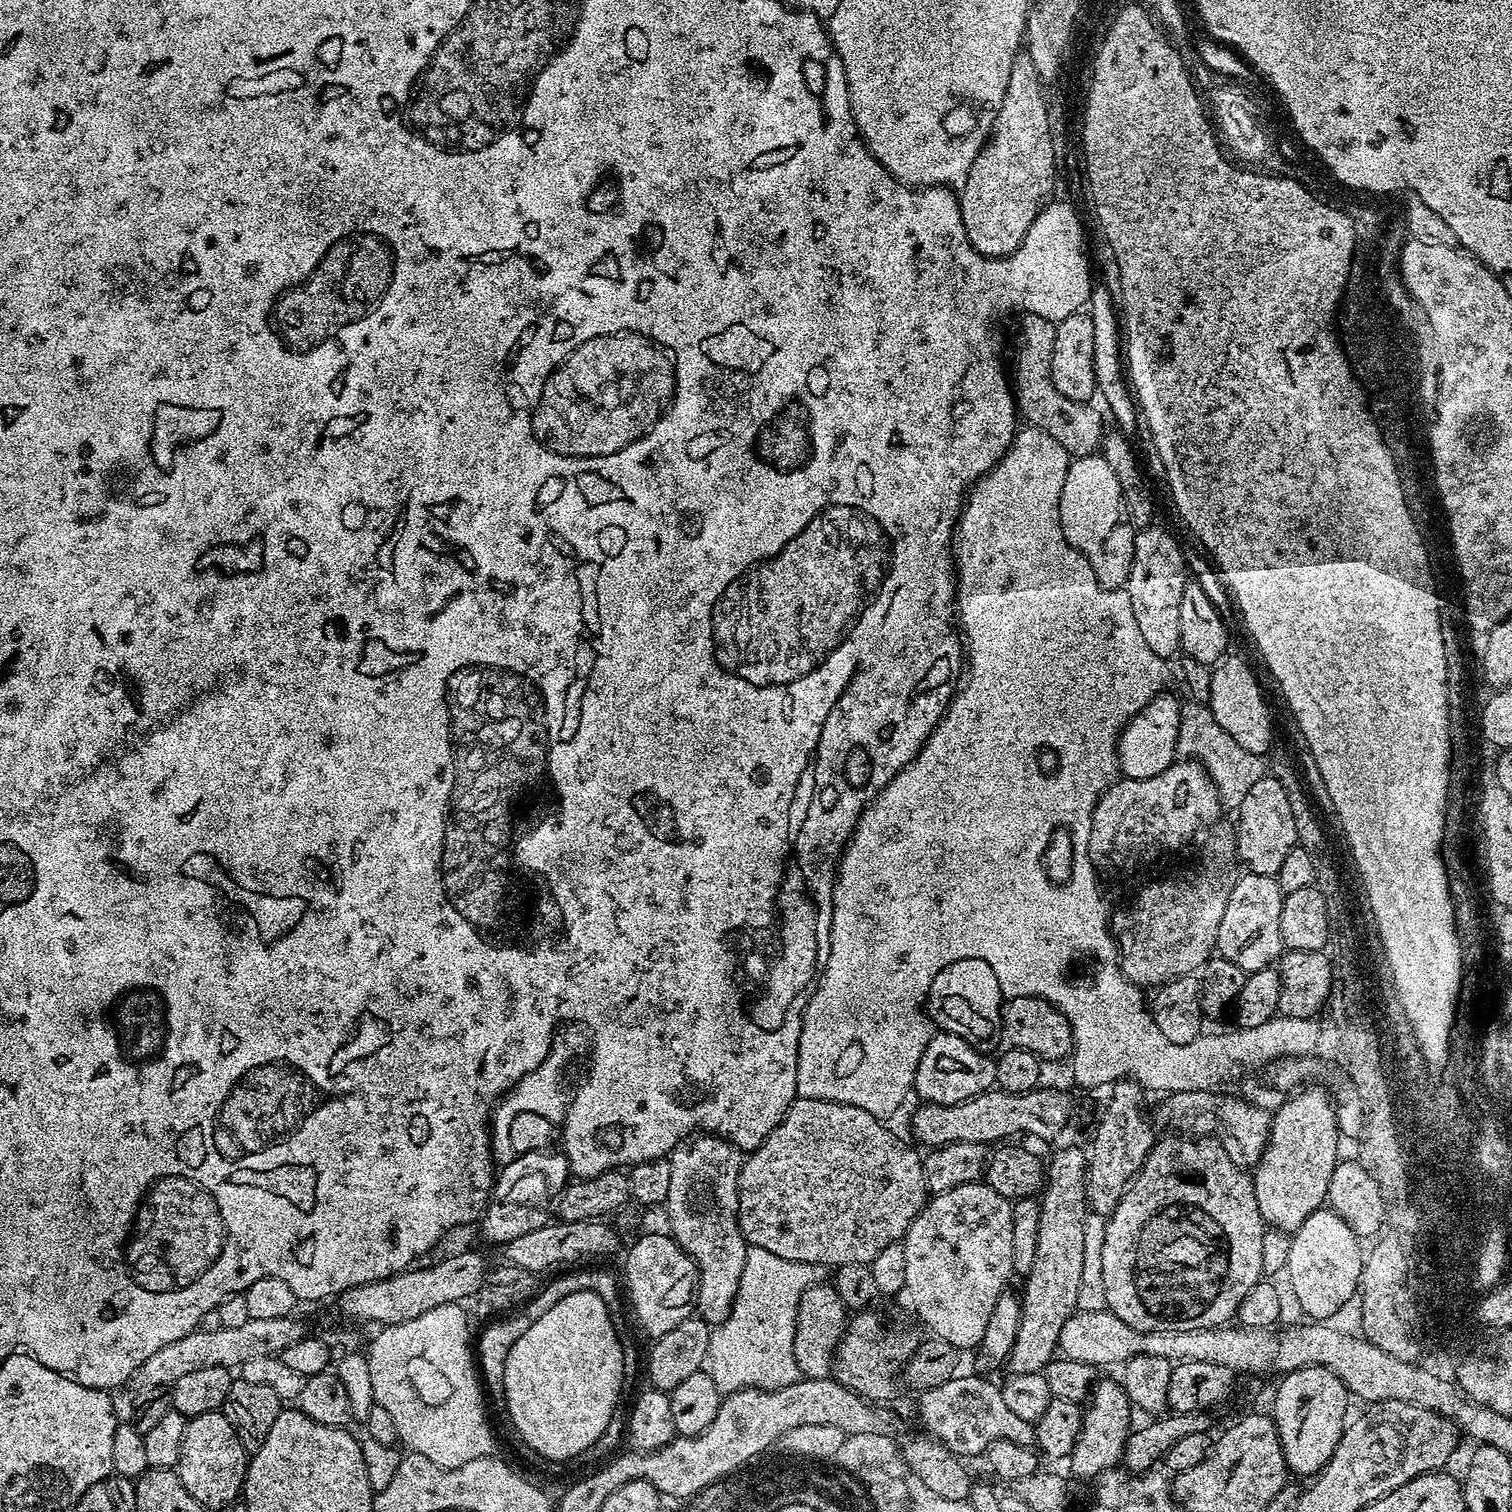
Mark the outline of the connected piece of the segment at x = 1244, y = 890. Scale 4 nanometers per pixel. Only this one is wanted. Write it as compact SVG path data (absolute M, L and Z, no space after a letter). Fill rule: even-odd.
M1245 871L1243 875L1237 878L1236 885L1231 885L1228 888L1226 910L1222 910L1222 922L1218 922L1216 952L1222 958L1234 962L1234 966L1238 966L1247 974L1249 972L1257 972L1263 968L1273 967L1285 951L1284 943L1282 942L1282 929L1280 929L1284 892L1274 876L1254 874L1249 871Z

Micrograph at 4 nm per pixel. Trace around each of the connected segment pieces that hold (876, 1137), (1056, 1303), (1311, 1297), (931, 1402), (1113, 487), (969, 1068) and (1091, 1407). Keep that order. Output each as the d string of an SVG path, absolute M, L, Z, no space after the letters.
M798 1098L786 1110L786 1114L782 1118L782 1122L778 1122L778 1126L774 1126L774 1130L770 1130L770 1134L760 1143L756 1149L747 1153L743 1166L740 1168L740 1177L738 1178L738 1222L745 1240L754 1248L765 1248L770 1250L770 1254L778 1254L778 1258L790 1258L798 1262L806 1262L807 1264L815 1264L823 1266L823 1264L832 1264L831 1266L839 1266L841 1264L849 1264L850 1262L858 1262L859 1264L871 1265L874 1258L878 1258L878 1254L882 1254L882 1250L886 1250L886 1246L903 1241L904 1236L908 1232L909 1226L912 1225L912 1220L922 1209L924 1209L926 1201L929 1199L930 1193L926 1182L924 1181L924 1166L922 1163L921 1153L916 1153L917 1149L911 1143L903 1144L890 1129L887 1128L885 1121L874 1114L866 1114L866 1110L858 1110L858 1106L846 1106L838 1102L826 1102L818 1098Z
M1064 1148L1046 1164L1046 1183L1042 1189L1038 1218L1038 1247L1034 1266L1026 1273L1024 1296L1019 1297L1020 1321L1017 1336L1006 1361L1011 1375L1043 1372L1057 1355L1059 1335L1072 1313L1077 1311L1078 1290L1082 1284L1082 1241L1086 1238L1086 1218L1090 1211L1086 1187L1086 1152Z
M1327 1207L1320 1208L1302 1226L1291 1233L1290 1262L1286 1269L1288 1284L1305 1312L1316 1322L1327 1321L1348 1299L1357 1295L1365 1253L1360 1252L1361 1237L1346 1226L1338 1214Z
M957 1374L950 1382L934 1386L919 1393L920 1424L925 1433L937 1440L956 1456L983 1457L994 1442L1014 1442L1017 1446L1036 1448L1036 1425L1026 1418L1018 1418L1006 1407L1006 1398L1002 1398L1002 1387L984 1374L963 1376Z
M1102 454L1075 457L1069 463L1059 498L1059 524L1063 537L1083 554L1099 584L1106 589L1125 587L1133 565L1136 529L1125 517L1123 505L1121 483Z
M937 1031L918 1062L912 1087L926 1104L957 1104L989 1091L996 1082L996 1061L991 1055L971 1048L968 1041L952 1032Z
M1102 1380L1091 1389L1087 1397L1086 1407L1083 1409L1082 1430L1070 1457L1072 1472L1076 1476L1095 1478L1103 1472L1115 1469L1121 1463L1124 1443L1134 1424L1132 1423L1134 1406L1128 1401L1123 1383L1116 1381L1115 1384L1112 1380Z

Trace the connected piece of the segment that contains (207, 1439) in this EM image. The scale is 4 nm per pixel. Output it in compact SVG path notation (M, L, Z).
M223 1411L193 1416L182 1438L182 1454L175 1466L180 1473L182 1486L190 1490L205 1510L224 1508L237 1503L244 1491L244 1475L248 1472L250 1456L245 1452L234 1426L224 1417Z

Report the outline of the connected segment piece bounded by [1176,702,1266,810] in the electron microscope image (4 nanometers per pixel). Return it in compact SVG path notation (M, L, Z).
M1185 703L1180 709L1180 714L1177 753L1204 768L1216 787L1216 793L1220 795L1221 805L1225 809L1239 809L1242 798L1246 798L1246 793L1254 786L1254 782L1258 782L1266 774L1265 761L1250 754L1250 750L1242 750L1242 746L1238 746L1238 742L1234 742L1234 738L1230 738L1230 734L1226 734L1226 730L1222 730L1218 722L1214 722L1212 711L1207 704Z

